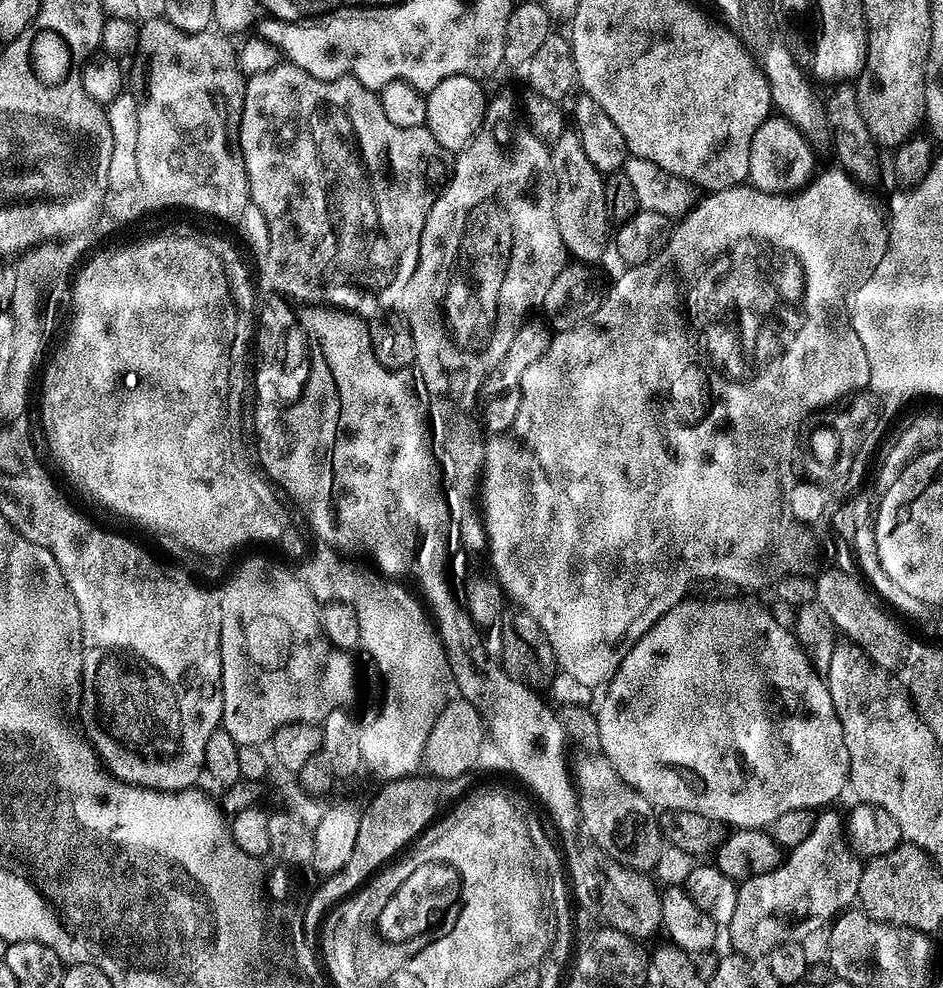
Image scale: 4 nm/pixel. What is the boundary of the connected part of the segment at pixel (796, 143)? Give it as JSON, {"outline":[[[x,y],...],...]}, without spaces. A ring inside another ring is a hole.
{"outline":[[[779,114],[769,116],[767,120],[762,122],[762,126],[758,126],[758,130],[754,130],[754,142],[750,142],[748,180],[751,187],[763,192],[779,192],[781,194],[799,192],[814,176],[812,167],[815,166],[816,160],[812,157],[812,152],[814,152],[813,145],[808,143],[807,138],[792,123]]]}

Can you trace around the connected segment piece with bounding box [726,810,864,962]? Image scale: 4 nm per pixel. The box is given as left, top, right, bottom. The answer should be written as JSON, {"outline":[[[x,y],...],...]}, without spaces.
{"outline":[[[824,810],[819,813],[814,822],[814,830],[810,830],[810,838],[806,838],[806,842],[802,842],[797,848],[791,849],[783,857],[781,863],[774,870],[770,870],[770,874],[758,874],[751,876],[750,879],[743,881],[738,887],[738,903],[734,906],[734,918],[730,918],[730,922],[726,926],[728,932],[728,940],[732,943],[731,951],[737,956],[747,956],[750,960],[757,962],[763,961],[769,954],[770,950],[774,950],[783,944],[798,944],[807,941],[807,936],[812,936],[820,927],[831,925],[832,921],[836,919],[837,915],[849,907],[848,904],[855,901],[858,897],[858,882],[862,882],[862,870],[864,864],[859,856],[857,856],[852,849],[849,848],[847,839],[845,837],[845,821],[842,816],[836,812],[828,812],[832,810]]]}

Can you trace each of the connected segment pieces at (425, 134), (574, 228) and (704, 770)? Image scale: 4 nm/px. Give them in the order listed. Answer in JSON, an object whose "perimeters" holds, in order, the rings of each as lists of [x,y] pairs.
{"perimeters":[[[[281,62],[274,70],[266,70],[266,74],[254,74],[247,77],[244,85],[244,105],[240,119],[240,149],[246,162],[246,174],[255,192],[253,209],[261,212],[266,218],[270,232],[270,254],[266,262],[258,269],[263,273],[263,281],[268,285],[269,293],[276,293],[289,301],[319,302],[324,306],[335,306],[352,312],[361,318],[371,318],[385,311],[383,304],[387,292],[399,294],[402,286],[410,282],[410,274],[414,274],[414,266],[418,266],[422,230],[426,226],[426,214],[430,214],[430,206],[434,206],[440,192],[448,185],[450,179],[450,153],[438,146],[434,134],[425,126],[394,126],[380,105],[380,97],[375,91],[353,76],[339,76],[333,80],[314,78],[306,74],[298,66]]],[[[565,130],[561,137],[550,144],[550,166],[552,182],[556,190],[554,214],[558,218],[558,234],[562,234],[562,242],[566,246],[569,257],[580,262],[596,262],[610,244],[610,228],[608,232],[608,192],[604,189],[605,177],[586,158],[586,150],[582,150],[582,142],[574,130]]],[[[685,598],[678,602],[678,606],[674,606],[670,610],[666,610],[666,614],[662,614],[662,618],[658,618],[658,622],[654,622],[654,626],[650,626],[650,630],[646,630],[646,634],[642,634],[642,638],[638,638],[638,642],[630,650],[630,654],[626,654],[626,658],[622,658],[622,666],[618,666],[618,670],[614,674],[614,678],[608,681],[603,689],[604,701],[601,702],[600,708],[596,712],[596,721],[598,722],[598,734],[600,735],[600,752],[614,766],[614,770],[618,770],[620,777],[638,794],[642,794],[650,803],[660,810],[690,810],[690,814],[702,814],[706,818],[714,818],[718,822],[737,828],[762,828],[767,829],[774,822],[774,818],[779,818],[781,814],[786,814],[790,810],[802,810],[803,808],[811,808],[813,810],[823,809],[831,800],[836,800],[843,794],[844,788],[849,787],[848,771],[850,770],[850,754],[846,750],[846,738],[842,734],[842,722],[838,722],[838,714],[834,710],[834,702],[830,698],[830,690],[828,689],[825,677],[820,676],[812,669],[812,664],[808,661],[809,653],[796,640],[796,634],[793,629],[778,626],[778,622],[774,622],[771,611],[767,607],[764,608],[756,600],[740,600],[741,598],[733,598],[730,600],[718,600],[715,598],[703,598],[704,600],[692,600],[693,598]]]]}

